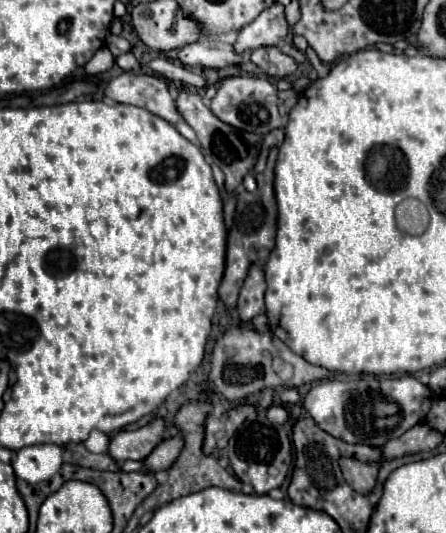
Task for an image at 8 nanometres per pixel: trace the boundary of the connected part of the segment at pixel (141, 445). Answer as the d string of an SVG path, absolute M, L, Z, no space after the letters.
M156 419L146 427L140 427L136 431L120 431L112 437L110 447L108 447L108 455L116 461L142 461L160 441L162 433L164 433L164 421Z

